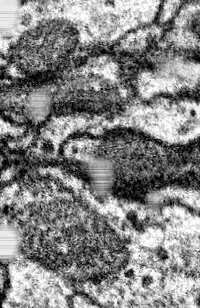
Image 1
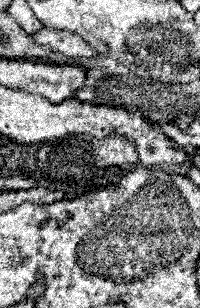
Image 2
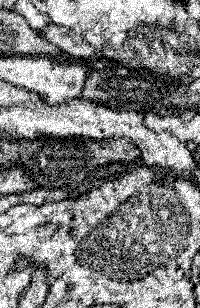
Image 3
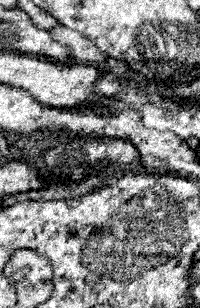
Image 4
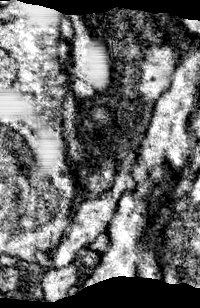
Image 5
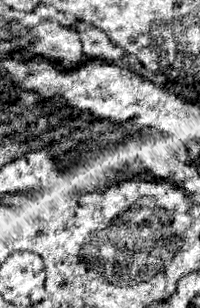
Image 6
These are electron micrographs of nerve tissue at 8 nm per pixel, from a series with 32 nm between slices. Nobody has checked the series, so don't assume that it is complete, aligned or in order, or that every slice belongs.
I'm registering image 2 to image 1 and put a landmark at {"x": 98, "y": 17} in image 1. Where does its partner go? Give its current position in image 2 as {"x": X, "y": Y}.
{"x": 103, "y": 19}

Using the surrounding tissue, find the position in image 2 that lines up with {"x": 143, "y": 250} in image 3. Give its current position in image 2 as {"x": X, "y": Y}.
{"x": 141, "y": 253}

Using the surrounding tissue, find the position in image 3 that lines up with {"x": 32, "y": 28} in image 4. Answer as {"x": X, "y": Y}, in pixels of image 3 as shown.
{"x": 31, "y": 29}

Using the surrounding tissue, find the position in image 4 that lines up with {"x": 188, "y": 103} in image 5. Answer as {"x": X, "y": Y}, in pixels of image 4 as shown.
{"x": 40, "y": 68}

